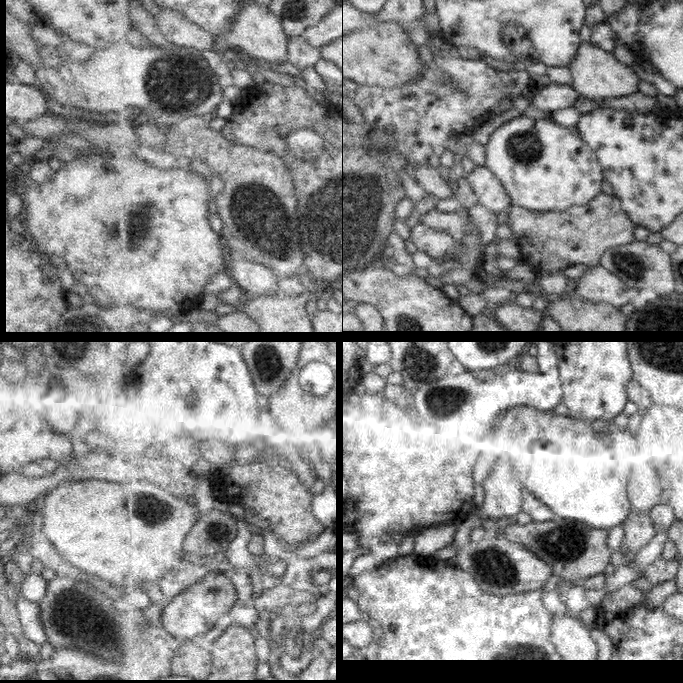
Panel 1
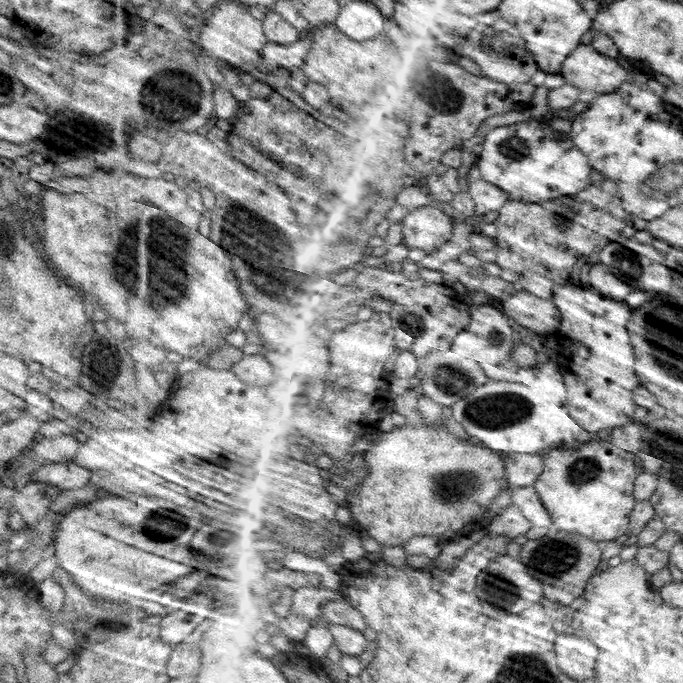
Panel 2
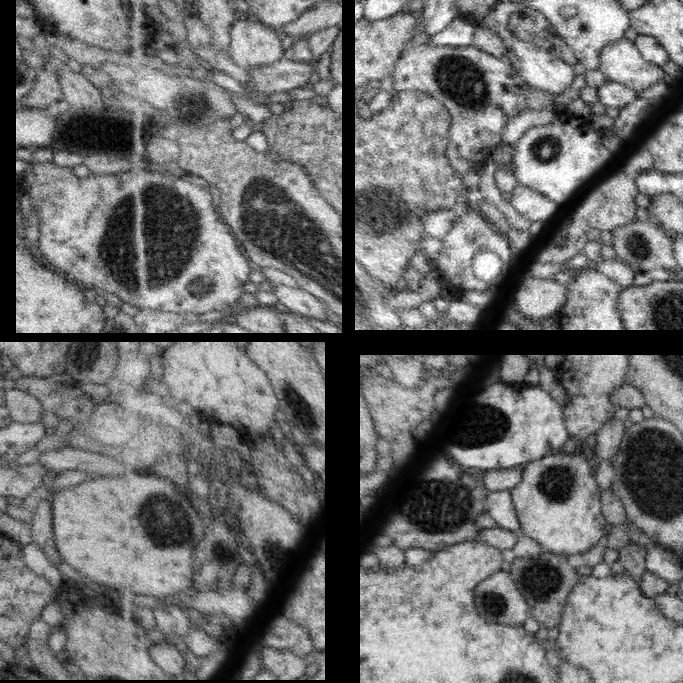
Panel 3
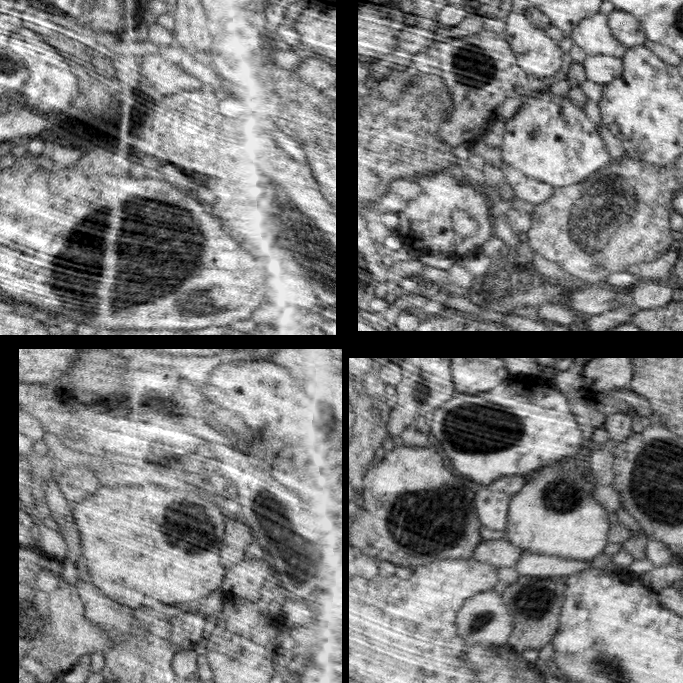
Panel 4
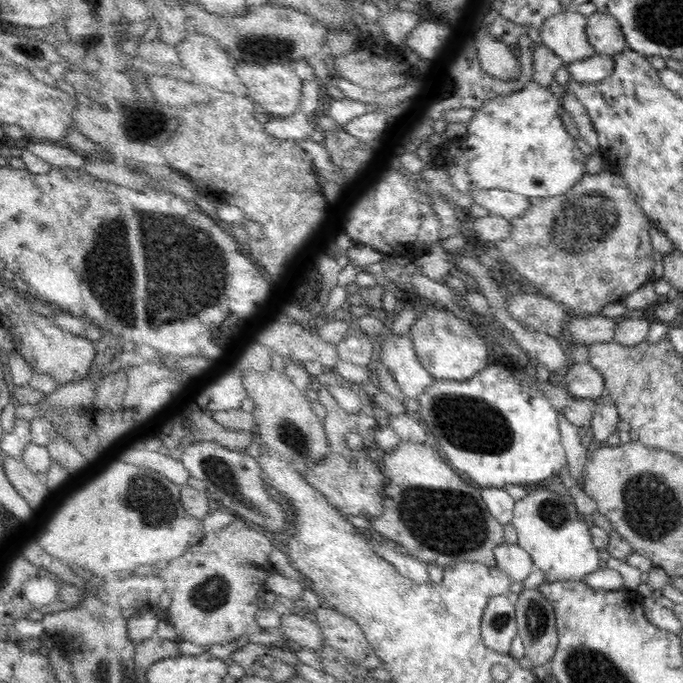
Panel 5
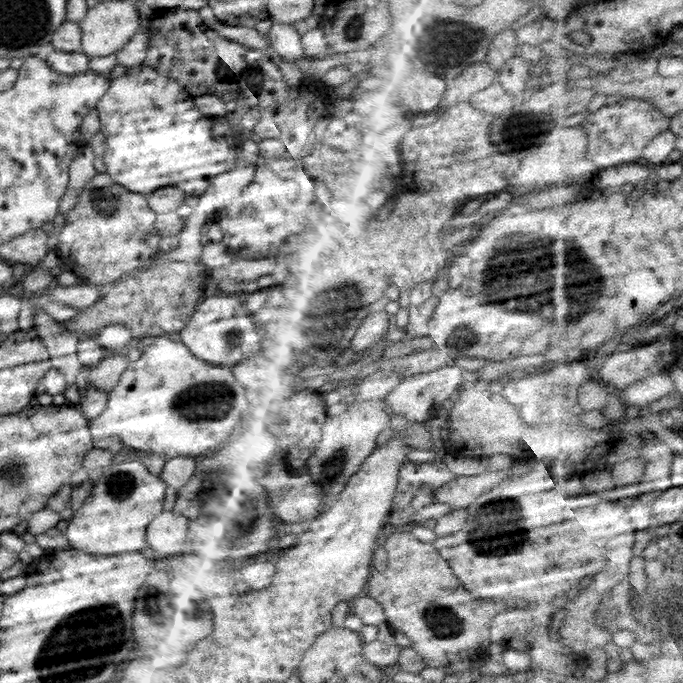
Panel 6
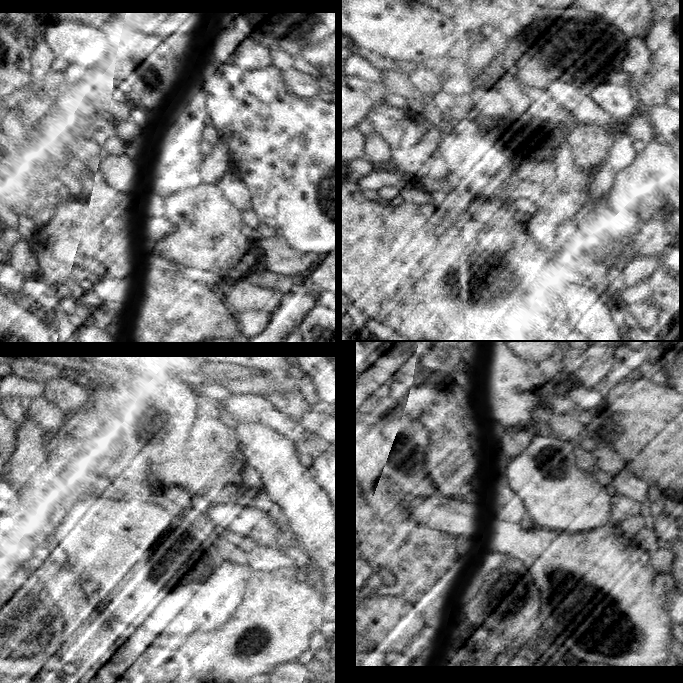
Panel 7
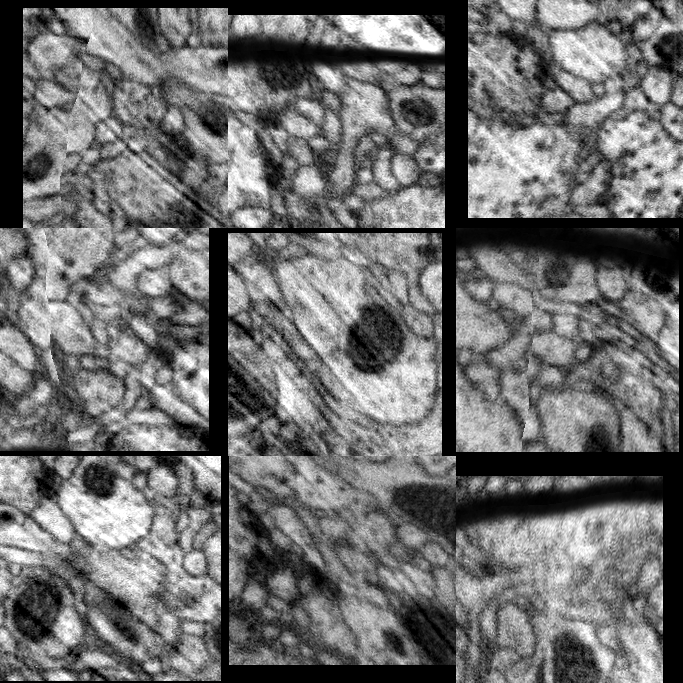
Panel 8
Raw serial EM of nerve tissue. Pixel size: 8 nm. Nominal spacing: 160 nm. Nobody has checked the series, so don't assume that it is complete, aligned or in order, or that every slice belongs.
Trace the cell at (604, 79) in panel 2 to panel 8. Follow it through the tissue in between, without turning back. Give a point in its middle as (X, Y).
(595, 55)

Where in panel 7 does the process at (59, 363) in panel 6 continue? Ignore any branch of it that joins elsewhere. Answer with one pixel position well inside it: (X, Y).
(289, 318)

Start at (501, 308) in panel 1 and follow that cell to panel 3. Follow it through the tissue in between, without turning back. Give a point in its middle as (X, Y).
(541, 299)

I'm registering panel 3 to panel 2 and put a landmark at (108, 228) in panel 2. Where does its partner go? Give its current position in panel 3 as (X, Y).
(104, 213)

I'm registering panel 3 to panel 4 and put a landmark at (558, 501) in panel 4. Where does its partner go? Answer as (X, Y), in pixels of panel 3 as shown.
(554, 495)

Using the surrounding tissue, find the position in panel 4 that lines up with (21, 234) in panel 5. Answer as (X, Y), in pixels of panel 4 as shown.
(1, 240)

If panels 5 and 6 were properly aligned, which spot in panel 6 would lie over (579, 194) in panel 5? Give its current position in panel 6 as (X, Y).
(109, 183)

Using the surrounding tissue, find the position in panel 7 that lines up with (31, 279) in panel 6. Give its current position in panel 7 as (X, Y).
(293, 284)

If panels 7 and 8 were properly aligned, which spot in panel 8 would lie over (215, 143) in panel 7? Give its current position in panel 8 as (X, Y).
(598, 177)

